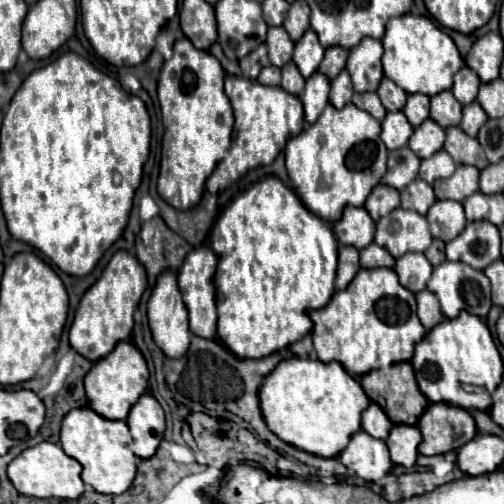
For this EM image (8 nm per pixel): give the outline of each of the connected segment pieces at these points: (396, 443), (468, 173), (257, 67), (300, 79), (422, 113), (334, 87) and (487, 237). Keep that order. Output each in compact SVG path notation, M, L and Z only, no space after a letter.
M393 425L385 443L391 451L391 461L395 465L413 467L417 459L417 447L421 443L421 433L415 425Z
M459 165L451 177L437 179L433 189L437 199L463 201L479 189L479 169L473 165Z
M261 43L257 49L253 49L247 57L243 57L239 61L241 69L243 69L243 75L249 77L249 79L255 79L259 75L259 71L269 65L269 59L267 59L267 45Z
M289 61L283 67L283 79L281 79L281 87L293 95L301 95L303 87L305 87L305 77L299 73L297 65L293 61Z
M423 93L409 95L407 103L403 107L403 113L407 115L407 119L413 127L421 125L421 121L425 121L429 117L429 97Z
M343 69L335 79L331 79L331 93L329 93L329 101L333 107L341 109L345 103L351 101L353 95L353 85L351 85L351 77L349 71Z
M471 221L455 239L447 243L445 253L449 261L465 261L475 269L485 269L501 257L499 245L499 227L491 221Z

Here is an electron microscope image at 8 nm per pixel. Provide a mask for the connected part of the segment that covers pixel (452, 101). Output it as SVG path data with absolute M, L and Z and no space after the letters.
M441 91L431 97L431 119L437 121L443 129L461 123L461 103L453 97L451 91Z

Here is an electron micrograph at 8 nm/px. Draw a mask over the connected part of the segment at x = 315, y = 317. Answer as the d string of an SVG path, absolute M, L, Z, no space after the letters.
M389 267L361 269L353 277L353 281L349 283L347 289L337 291L325 307L311 311L309 317L313 321L311 337L313 337L317 357L321 361L325 361L325 363L327 361L343 363L343 367L351 375L365 375L365 373L369 373L373 369L393 365L397 361L409 361L413 357L415 343L421 341L421 337L425 337L425 333L427 333L427 329L421 325L421 321L417 317L415 295L399 283L397 273L393 269L389 269Z

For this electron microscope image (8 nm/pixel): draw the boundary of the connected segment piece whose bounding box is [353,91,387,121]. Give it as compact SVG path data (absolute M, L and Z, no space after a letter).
M375 91L355 93L355 95L353 95L353 103L355 103L359 109L371 113L371 115L373 115L375 119L379 119L379 121L383 121L383 117L385 117L385 113L387 113L387 109L383 107L383 103L381 103L381 99L377 97Z

